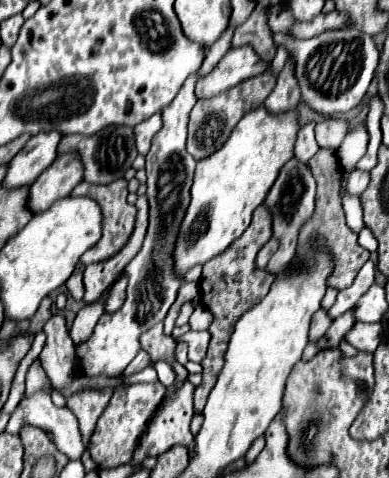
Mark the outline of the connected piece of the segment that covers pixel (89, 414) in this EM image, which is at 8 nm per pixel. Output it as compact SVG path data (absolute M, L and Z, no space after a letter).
M84 388L67 400L67 407L76 416L85 450L89 451L89 438L99 416L109 403L113 389Z

